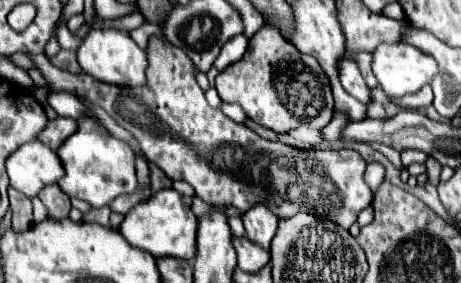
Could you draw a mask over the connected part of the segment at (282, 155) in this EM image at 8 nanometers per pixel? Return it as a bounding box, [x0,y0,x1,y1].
[29,37,373,229]

